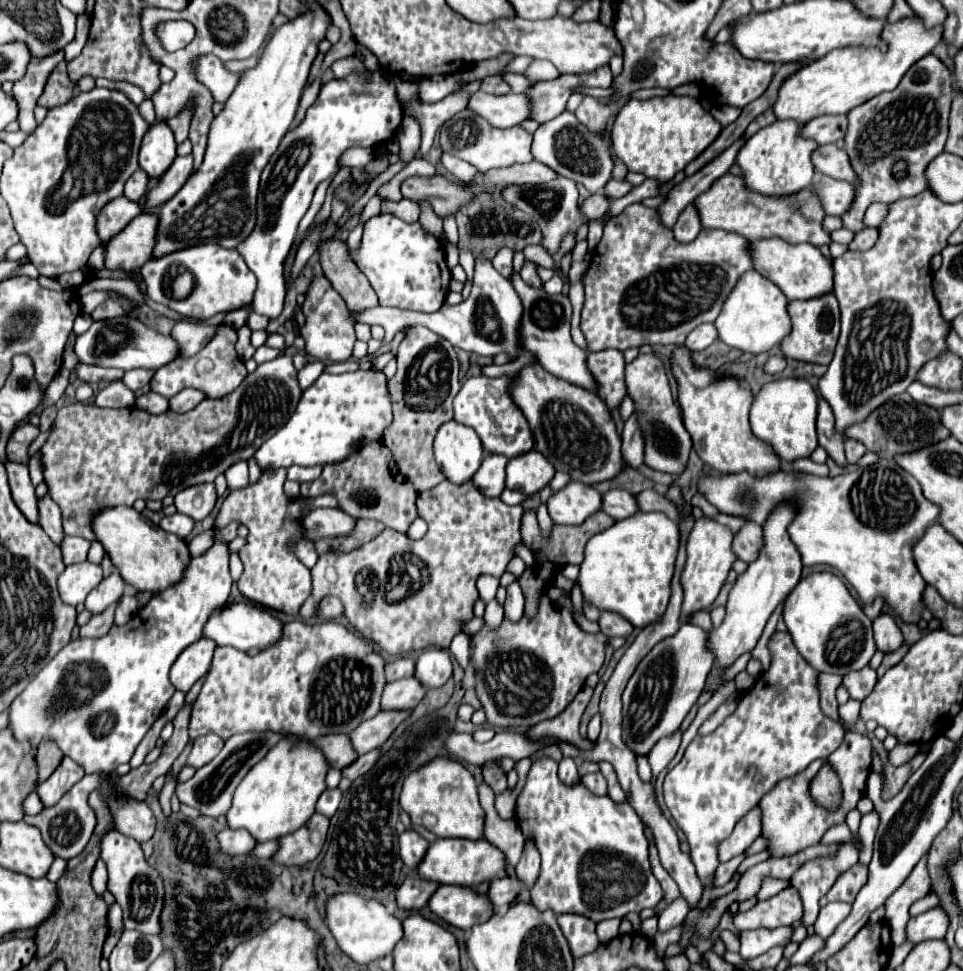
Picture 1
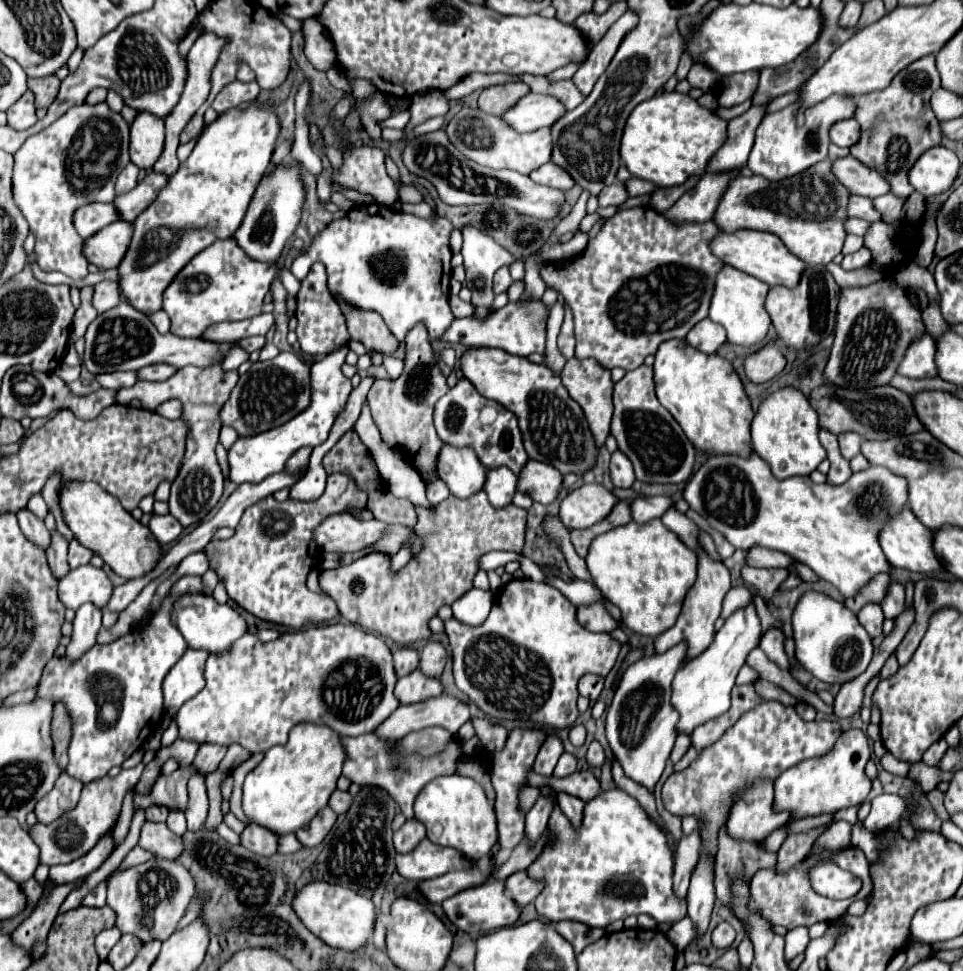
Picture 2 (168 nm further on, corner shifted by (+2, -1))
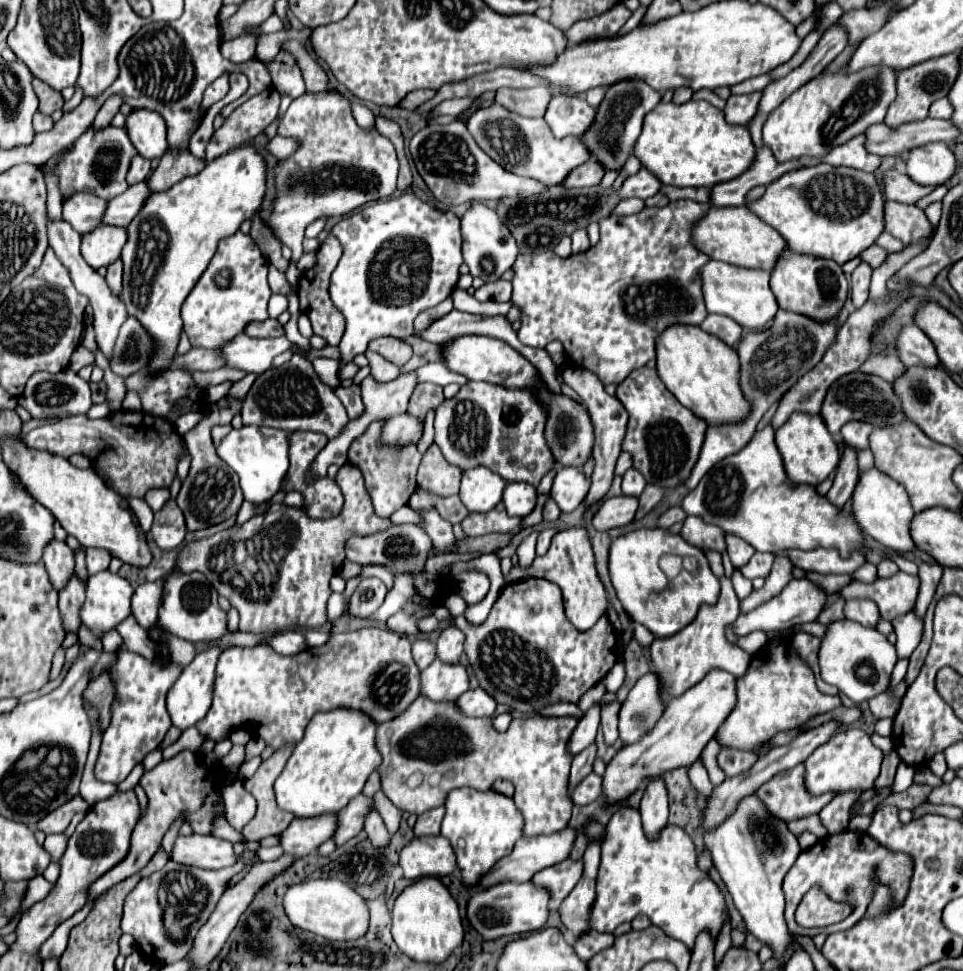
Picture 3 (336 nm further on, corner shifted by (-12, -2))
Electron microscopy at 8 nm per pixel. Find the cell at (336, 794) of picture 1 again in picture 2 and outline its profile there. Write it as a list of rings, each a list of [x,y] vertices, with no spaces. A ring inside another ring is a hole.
[[[336,789],[336,791],[332,793],[330,801],[328,801],[328,807],[330,807],[332,811],[336,811],[336,813],[346,813],[348,807],[350,807],[350,803],[352,803],[352,797],[350,797],[346,791]]]

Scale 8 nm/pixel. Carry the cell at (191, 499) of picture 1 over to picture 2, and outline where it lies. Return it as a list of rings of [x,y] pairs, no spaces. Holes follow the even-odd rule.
[[[214,363],[210,367],[182,367],[178,369],[168,381],[164,383],[146,383],[138,381],[132,387],[120,389],[118,391],[118,401],[120,403],[130,403],[132,399],[140,399],[142,407],[148,411],[154,411],[160,403],[168,399],[180,399],[184,405],[182,419],[190,425],[190,435],[186,441],[186,457],[184,465],[172,483],[172,493],[170,493],[170,513],[184,525],[194,525],[200,523],[218,503],[222,497],[224,489],[224,479],[220,465],[216,461],[216,445],[218,445],[218,433],[220,433],[220,419],[218,411],[220,407],[228,401],[234,385],[238,381],[238,371],[224,371],[222,363]]]

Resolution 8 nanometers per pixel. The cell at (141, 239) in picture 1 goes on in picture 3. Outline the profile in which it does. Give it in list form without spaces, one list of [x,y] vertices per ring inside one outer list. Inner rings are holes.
[[[98,226],[90,234],[82,236],[82,258],[88,266],[98,270],[120,258],[122,246],[126,244],[126,228],[118,226]]]

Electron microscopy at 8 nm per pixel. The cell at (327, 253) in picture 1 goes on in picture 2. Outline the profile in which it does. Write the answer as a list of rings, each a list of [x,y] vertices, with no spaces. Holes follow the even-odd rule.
[[[338,299],[338,305],[346,317],[348,333],[352,339],[358,339],[366,349],[376,349],[380,353],[392,353],[398,347],[398,341],[392,337],[390,329],[384,325],[384,319],[378,313],[368,309],[354,309],[354,305],[344,305],[344,299]]]

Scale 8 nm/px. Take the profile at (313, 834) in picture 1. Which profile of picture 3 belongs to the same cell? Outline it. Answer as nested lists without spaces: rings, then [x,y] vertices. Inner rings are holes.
[[[358,794],[344,810],[338,812],[340,824],[334,834],[334,842],[340,846],[340,844],[352,840],[354,836],[358,836],[358,832],[364,828],[366,814],[372,810],[374,810],[374,798]]]

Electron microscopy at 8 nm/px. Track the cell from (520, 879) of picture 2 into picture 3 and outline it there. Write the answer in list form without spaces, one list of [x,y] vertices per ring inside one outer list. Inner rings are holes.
[[[564,860],[542,872],[538,872],[532,882],[550,890],[554,900],[564,900],[582,876],[582,860]]]

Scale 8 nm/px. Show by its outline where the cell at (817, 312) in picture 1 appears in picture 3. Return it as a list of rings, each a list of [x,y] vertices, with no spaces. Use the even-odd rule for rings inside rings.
[[[786,250],[778,256],[770,278],[770,288],[780,308],[806,314],[818,322],[826,322],[840,314],[848,296],[848,280],[834,260],[814,258],[810,254],[794,254],[792,250]]]

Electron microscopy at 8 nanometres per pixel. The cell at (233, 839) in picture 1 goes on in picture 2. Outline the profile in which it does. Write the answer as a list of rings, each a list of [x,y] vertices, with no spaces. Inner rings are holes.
[[[248,825],[240,835],[242,847],[246,847],[252,853],[264,855],[264,857],[270,857],[276,853],[276,845],[278,845],[276,841],[278,837],[260,825]]]

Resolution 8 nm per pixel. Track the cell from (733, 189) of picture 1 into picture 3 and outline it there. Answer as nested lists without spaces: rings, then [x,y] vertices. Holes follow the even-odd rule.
[[[820,164],[774,180],[766,194],[748,204],[748,208],[776,228],[790,250],[830,258],[842,266],[860,256],[882,234],[882,202],[884,198],[874,174]]]

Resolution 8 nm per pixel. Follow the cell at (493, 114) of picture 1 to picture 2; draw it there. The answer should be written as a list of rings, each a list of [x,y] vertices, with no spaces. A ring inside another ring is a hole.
[[[528,93],[512,105],[506,113],[500,115],[502,121],[508,121],[516,131],[534,131],[540,127],[550,127],[558,117],[564,115],[564,105],[556,97],[544,97],[542,93]]]

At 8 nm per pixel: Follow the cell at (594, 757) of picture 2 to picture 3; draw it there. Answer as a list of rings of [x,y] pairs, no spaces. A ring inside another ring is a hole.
[[[606,692],[600,700],[602,704],[602,732],[606,738],[606,744],[614,744],[614,740],[618,738],[618,710],[620,710],[620,702],[616,698],[616,694]]]

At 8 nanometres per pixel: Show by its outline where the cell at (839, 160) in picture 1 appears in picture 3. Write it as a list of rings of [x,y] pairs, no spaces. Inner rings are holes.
[[[898,170],[886,172],[884,184],[886,184],[886,198],[902,204],[916,204],[920,198],[928,196],[934,190],[934,186],[918,186],[914,180],[910,180],[906,174]]]

